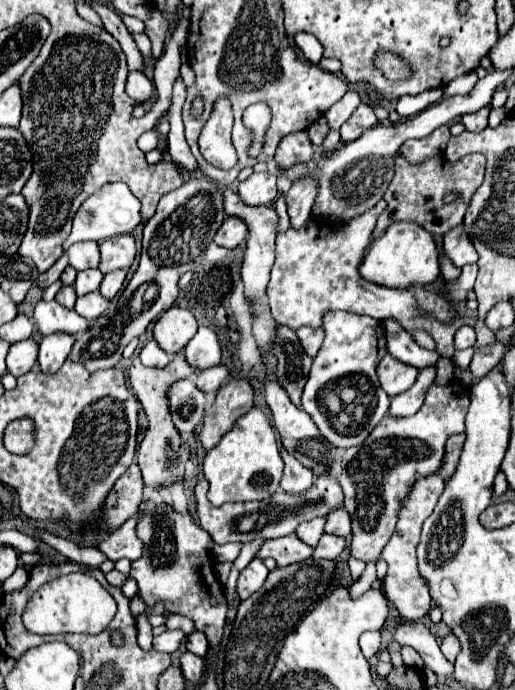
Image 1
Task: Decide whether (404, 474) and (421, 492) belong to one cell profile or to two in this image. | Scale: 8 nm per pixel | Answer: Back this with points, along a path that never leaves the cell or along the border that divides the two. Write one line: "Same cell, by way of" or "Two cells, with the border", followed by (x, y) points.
Two cells, with the border (390, 537), (392, 537), (396, 530), (399, 510), (402, 508), (406, 497), (410, 494), (415, 481), (435, 475), (443, 467), (447, 440)

